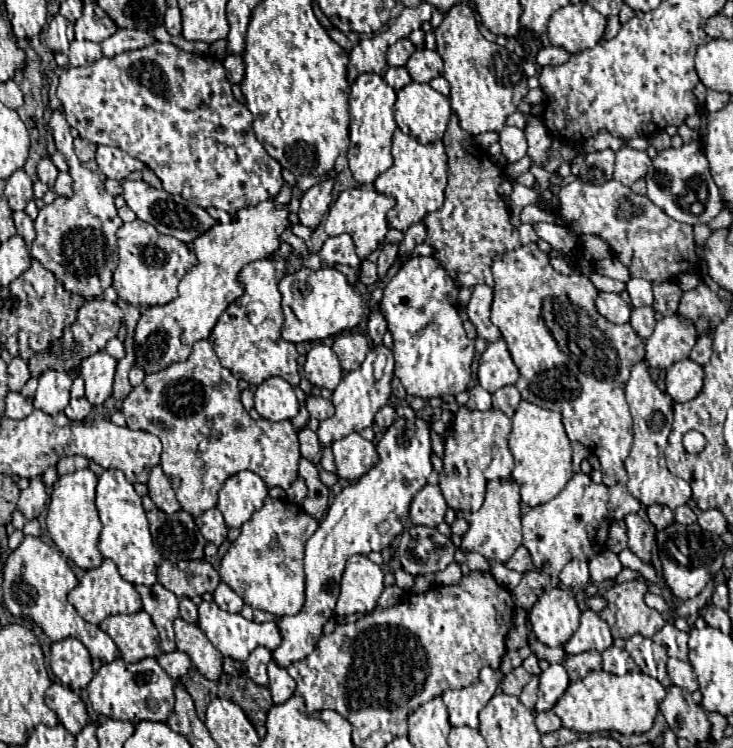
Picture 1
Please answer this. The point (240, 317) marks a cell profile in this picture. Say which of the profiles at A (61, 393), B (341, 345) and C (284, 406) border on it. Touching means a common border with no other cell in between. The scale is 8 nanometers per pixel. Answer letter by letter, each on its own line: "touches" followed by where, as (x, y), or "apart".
A: apart
B: apart
C: touches (278, 376)

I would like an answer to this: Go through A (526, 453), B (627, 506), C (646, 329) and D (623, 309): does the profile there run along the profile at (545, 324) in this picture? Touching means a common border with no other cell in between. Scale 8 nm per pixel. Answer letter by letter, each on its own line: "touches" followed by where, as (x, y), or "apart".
A: touches (542, 406)
B: touches (616, 483)
C: touches (635, 332)
D: touches (604, 316)

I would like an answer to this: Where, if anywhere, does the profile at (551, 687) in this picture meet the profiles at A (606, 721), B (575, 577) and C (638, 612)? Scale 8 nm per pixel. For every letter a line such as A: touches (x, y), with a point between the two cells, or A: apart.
A: touches (560, 697)
B: apart
C: apart

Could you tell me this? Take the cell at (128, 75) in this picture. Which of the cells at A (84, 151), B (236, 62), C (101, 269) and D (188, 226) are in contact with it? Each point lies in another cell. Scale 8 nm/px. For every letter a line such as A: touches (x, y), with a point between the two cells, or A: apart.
A: touches (86, 140)
B: touches (226, 73)
C: touches (66, 117)
D: touches (184, 198)

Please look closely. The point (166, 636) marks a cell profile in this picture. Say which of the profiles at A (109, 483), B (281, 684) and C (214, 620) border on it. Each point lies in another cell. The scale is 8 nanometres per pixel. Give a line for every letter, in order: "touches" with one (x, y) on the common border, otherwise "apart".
A: touches (146, 584)
B: apart
C: apart

